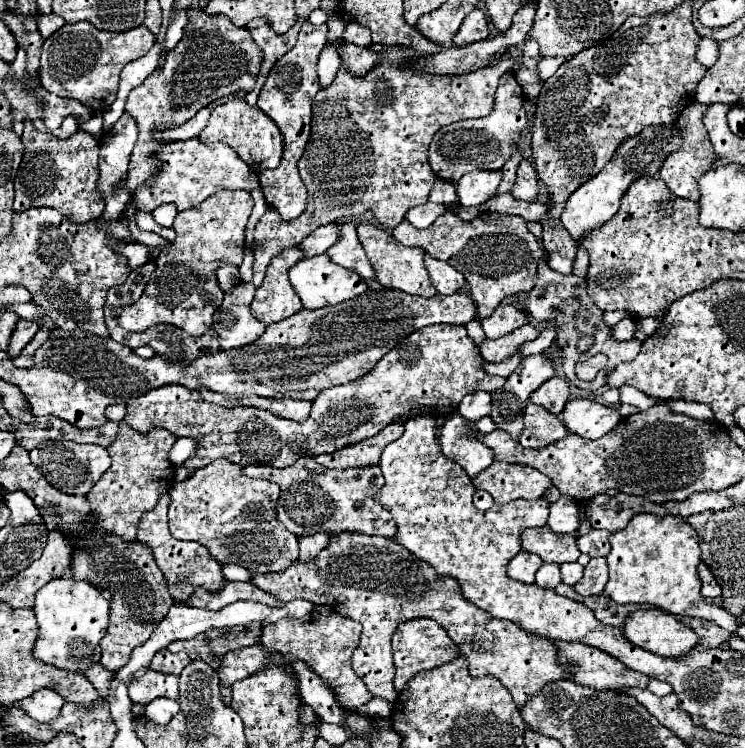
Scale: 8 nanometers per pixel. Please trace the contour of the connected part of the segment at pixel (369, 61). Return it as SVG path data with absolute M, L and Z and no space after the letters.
M345 43L339 47L339 55L341 55L343 67L357 77L363 77L367 71L371 71L379 63L379 55L369 47L357 47L357 45Z

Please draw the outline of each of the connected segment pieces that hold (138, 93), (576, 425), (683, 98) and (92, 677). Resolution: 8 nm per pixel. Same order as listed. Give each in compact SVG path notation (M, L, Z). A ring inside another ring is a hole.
M189 9L187 11L187 27L185 27L185 35L183 39L175 45L175 49L171 49L167 53L165 65L157 71L153 71L139 87L135 87L135 91L129 93L127 97L127 105L125 111L137 121L139 125L139 141L133 149L131 155L131 163L129 163L129 173L127 179L121 181L121 189L127 191L135 191L139 185L143 185L147 179L151 179L153 175L157 175L159 171L159 161L153 155L153 151L157 151L159 143L153 141L153 131L163 129L163 127L173 127L173 125L181 125L185 121L189 121L199 109L215 103L221 97L229 97L235 95L239 91L247 93L251 91L251 87L255 87L255 79L259 73L259 67L263 63L263 51L259 51L259 45L251 39L251 33L245 27L235 27L225 15L207 15L203 9Z
M591 399L569 401L559 417L571 433L583 439L599 439L621 421L615 407L607 407Z
M685 1L683 5L675 7L675 11L671 11L669 15L655 13L655 15L649 15L649 17L627 17L627 21L625 21L625 23L623 23L623 25L621 25L621 27L619 27L607 41L603 41L603 43L599 43L599 45L595 45L595 47L589 47L589 49L577 53L575 57L567 59L567 61L557 69L557 73L555 73L551 79L547 79L547 81L543 83L543 89L541 89L539 99L537 99L535 119L533 119L531 151L533 151L533 167L535 167L537 175L539 175L539 181L547 187L547 191L549 191L549 199L551 199L551 201L549 201L549 217L547 217L547 223L541 223L541 225L543 225L543 241L545 241L545 249L551 251L551 259L549 259L549 267L551 267L551 269L555 269L555 271L559 271L559 273L563 273L563 275L571 273L573 259L575 259L575 253L577 253L577 247L575 247L573 237L563 229L563 225L561 225L561 221L559 221L559 215L561 215L561 211L563 211L563 207L565 207L569 195L571 195L577 187L581 187L587 179L595 177L595 175L597 175L597 173L611 161L613 153L617 151L617 147L619 147L623 141L627 141L629 137L639 135L639 131L643 131L643 129L649 127L649 125L657 125L657 127L661 127L663 123L673 125L673 123L677 121L677 117L681 115L683 107L687 107L687 105L691 105L691 103L695 101L695 87L699 85L699 81L701 81L703 75L705 75L705 69L703 69L703 67L697 63L697 59L695 59L697 43L699 43L699 35L697 35L695 27L693 27L693 21L691 21L691 3Z
M95 663L83 675L91 681L91 685L99 693L99 697L105 699L107 691L109 691L109 681L115 677L115 671L107 671L107 667L99 667L99 663Z

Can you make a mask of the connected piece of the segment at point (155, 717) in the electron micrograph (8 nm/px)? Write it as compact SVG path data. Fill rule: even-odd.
M159 697L145 707L145 715L157 725L167 725L177 711L179 711L179 703L165 699L165 697Z

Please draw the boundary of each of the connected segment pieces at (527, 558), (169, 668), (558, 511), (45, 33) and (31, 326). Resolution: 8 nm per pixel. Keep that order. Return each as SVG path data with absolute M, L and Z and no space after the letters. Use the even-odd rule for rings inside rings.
M521 551L515 559L511 559L507 575L511 579L515 579L515 581L521 581L521 583L533 583L535 581L535 573L539 571L541 565L543 565L543 561L537 555Z
M167 649L155 653L153 661L149 663L149 669L153 671L161 671L161 673L173 673L173 675L179 675L183 671L185 665L191 663L191 657L189 655L183 655L183 653L171 653Z
M561 495L555 503L551 503L547 525L555 533L573 533L579 527L579 505Z
M55 13L41 15L39 21L37 21L37 29L39 29L39 33L41 33L43 39L51 37L51 35L53 35L55 31L59 31L63 25L65 25L65 19L59 17L59 15L55 15Z
M19 319L17 327L15 327L13 335L11 335L11 343L9 343L7 353L9 353L11 357L19 355L19 351L33 339L33 335L35 335L37 331L39 331L39 325L37 325L37 323L31 323L31 321L27 321L27 319Z

